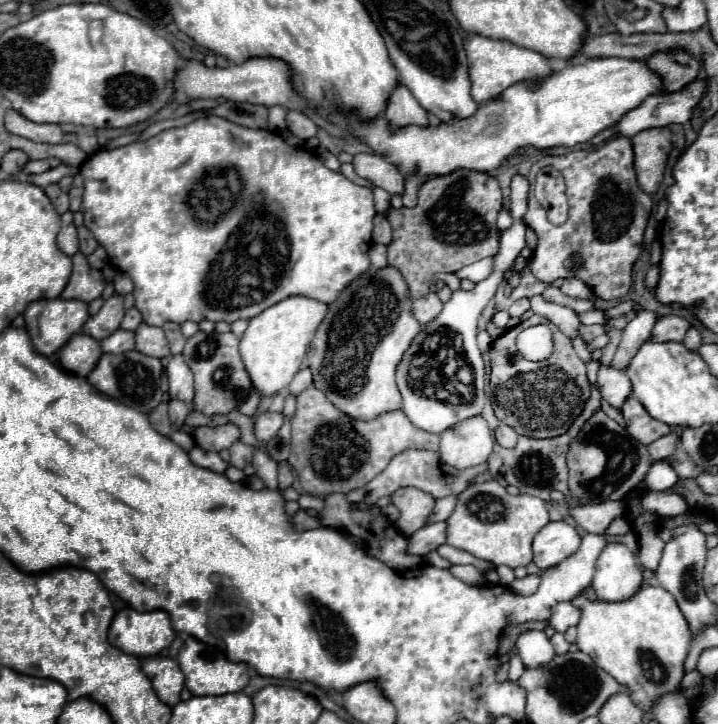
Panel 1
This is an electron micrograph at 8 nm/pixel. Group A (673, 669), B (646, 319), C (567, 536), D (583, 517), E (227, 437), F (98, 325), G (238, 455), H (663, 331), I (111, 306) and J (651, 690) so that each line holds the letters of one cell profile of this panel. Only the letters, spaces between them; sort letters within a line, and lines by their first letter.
A J
B
C
D
E
F I
G
H

